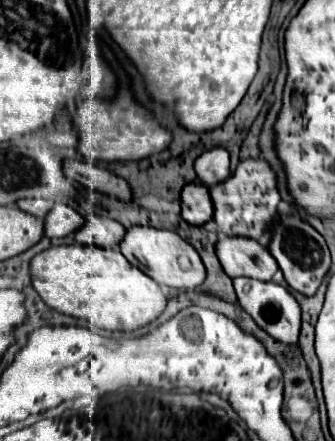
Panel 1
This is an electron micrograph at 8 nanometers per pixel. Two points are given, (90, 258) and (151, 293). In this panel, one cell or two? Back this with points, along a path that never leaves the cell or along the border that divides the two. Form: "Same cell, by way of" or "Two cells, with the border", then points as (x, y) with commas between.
Same cell, by way of (107, 272)

